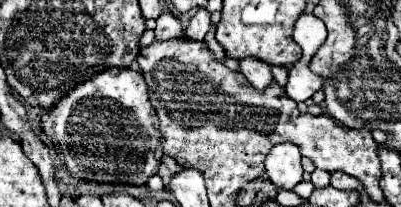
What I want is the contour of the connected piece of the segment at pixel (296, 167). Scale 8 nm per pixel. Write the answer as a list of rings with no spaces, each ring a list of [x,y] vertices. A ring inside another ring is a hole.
[[[278,143],[272,147],[272,151],[266,155],[266,171],[270,181],[276,187],[292,189],[296,183],[302,181],[302,165],[300,165],[302,153],[298,145],[294,143]]]

